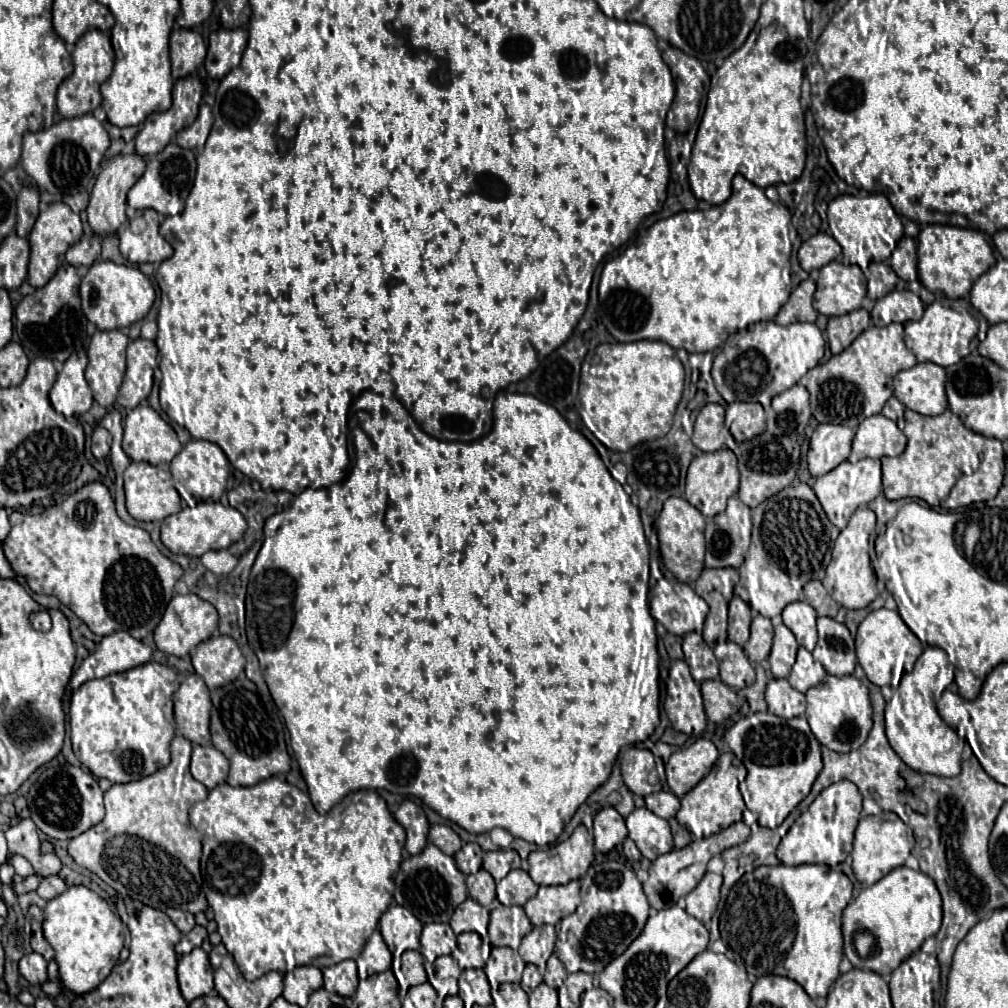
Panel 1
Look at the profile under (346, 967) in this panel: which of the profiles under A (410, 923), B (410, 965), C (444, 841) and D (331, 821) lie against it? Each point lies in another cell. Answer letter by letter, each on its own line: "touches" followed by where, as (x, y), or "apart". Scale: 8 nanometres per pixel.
A: apart
B: apart
C: apart
D: touches (339, 961)

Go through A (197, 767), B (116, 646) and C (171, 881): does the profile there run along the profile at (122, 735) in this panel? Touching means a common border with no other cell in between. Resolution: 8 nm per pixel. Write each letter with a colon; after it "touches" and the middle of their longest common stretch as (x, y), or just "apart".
A: apart
B: touches (108, 675)
C: touches (151, 773)

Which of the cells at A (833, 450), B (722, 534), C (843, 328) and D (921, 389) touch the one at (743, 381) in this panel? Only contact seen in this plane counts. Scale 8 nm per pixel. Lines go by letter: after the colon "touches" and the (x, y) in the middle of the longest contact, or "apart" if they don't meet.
A: apart
B: apart
C: touches (827, 341)
D: apart

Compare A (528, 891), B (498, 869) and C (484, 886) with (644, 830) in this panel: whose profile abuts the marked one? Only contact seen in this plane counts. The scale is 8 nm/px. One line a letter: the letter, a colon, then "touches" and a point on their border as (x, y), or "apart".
A: apart
B: apart
C: apart

